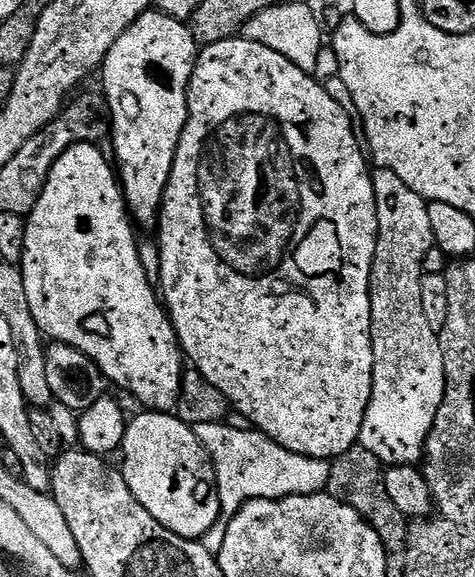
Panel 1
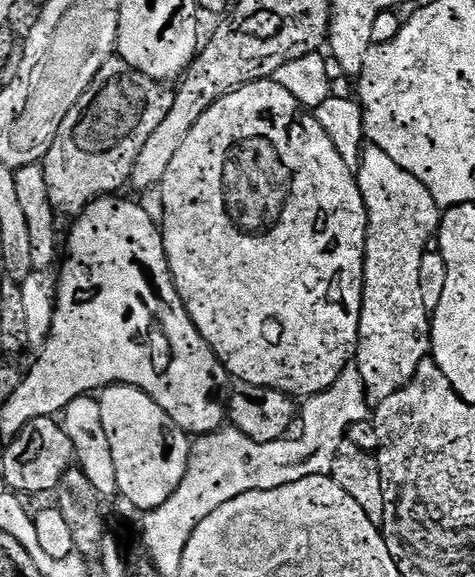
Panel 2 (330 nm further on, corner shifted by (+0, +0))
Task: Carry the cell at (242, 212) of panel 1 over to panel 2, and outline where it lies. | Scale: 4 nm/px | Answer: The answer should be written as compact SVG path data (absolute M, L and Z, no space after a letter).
M275 78L241 84L238 90L218 98L218 102L208 107L206 114L194 122L194 130L182 138L182 147L178 154L174 154L159 188L165 206L162 225L164 249L172 281L186 306L186 314L190 314L190 322L194 322L198 334L206 338L210 350L214 350L229 377L242 384L286 392L293 398L317 396L319 392L334 386L334 382L338 382L338 374L342 374L342 370L353 363L356 345L360 343L360 311L364 301L364 243L368 237L368 215L356 173L350 170L350 166L346 166L346 162L342 162L342 154L338 154L334 142L330 142L330 134L322 130L315 115L305 110L298 98L290 94L290 90L278 86Z

